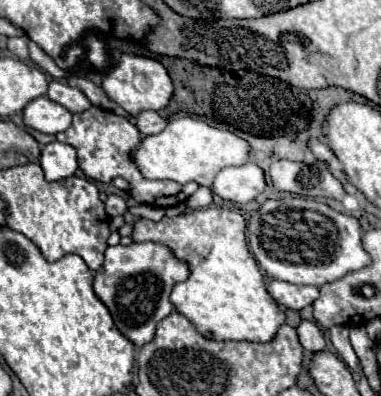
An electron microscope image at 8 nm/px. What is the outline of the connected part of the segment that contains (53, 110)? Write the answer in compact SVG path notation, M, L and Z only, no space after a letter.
M37 97L25 105L23 121L35 131L55 135L71 125L71 113L47 97Z

